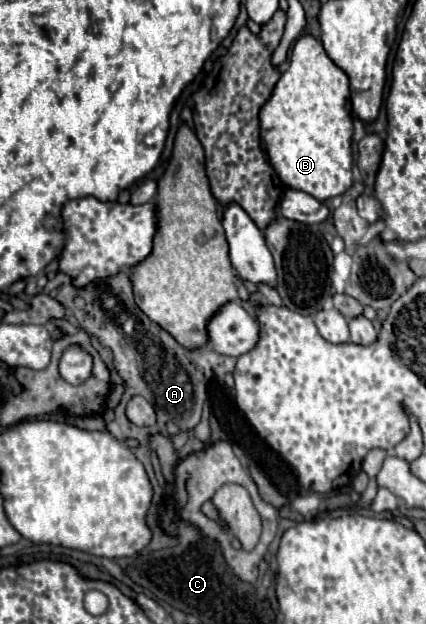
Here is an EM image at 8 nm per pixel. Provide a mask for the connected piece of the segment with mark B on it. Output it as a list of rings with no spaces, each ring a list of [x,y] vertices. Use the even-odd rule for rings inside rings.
[[[300,36],[288,58],[288,68],[282,72],[264,108],[260,108],[262,148],[274,172],[284,182],[284,186],[302,190],[320,202],[340,196],[352,186],[350,144],[352,144],[354,124],[352,124],[352,110],[348,106],[348,96],[350,96],[348,76],[328,58],[322,42],[318,42],[314,36]]]

